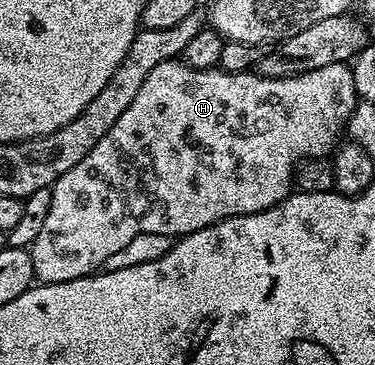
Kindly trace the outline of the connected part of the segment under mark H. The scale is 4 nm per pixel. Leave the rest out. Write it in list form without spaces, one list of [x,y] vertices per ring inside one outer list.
[[[180,58],[167,60],[154,66],[154,70],[146,74],[146,82],[138,86],[138,94],[134,94],[134,102],[130,102],[130,106],[122,110],[122,118],[118,118],[118,122],[114,122],[114,126],[106,130],[98,146],[94,146],[94,150],[90,150],[90,154],[86,154],[86,158],[82,158],[82,162],[78,162],[74,170],[66,170],[66,174],[62,174],[62,178],[58,178],[52,185],[50,214],[46,214],[46,222],[42,225],[38,238],[34,238],[34,242],[30,245],[36,280],[42,284],[57,284],[91,276],[103,269],[106,258],[110,258],[110,254],[122,250],[122,246],[127,246],[130,238],[138,238],[138,234],[166,234],[179,238],[188,235],[189,232],[197,232],[206,226],[217,224],[225,218],[254,214],[281,204],[293,191],[294,173],[300,161],[327,157],[337,147],[341,139],[339,136],[342,136],[345,131],[357,102],[352,69],[347,63],[322,66],[322,70],[310,70],[286,78],[261,76],[256,70],[223,72],[219,66],[198,70],[184,63]]]

